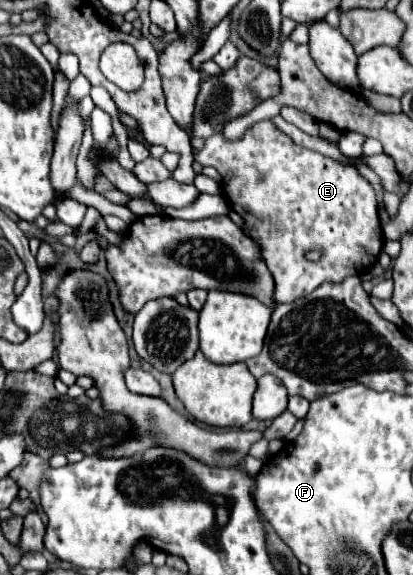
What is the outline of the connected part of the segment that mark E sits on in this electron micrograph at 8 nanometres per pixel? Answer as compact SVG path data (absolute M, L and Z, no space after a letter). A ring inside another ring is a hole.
M260 121L244 133L240 141L226 141L220 133L208 137L204 147L196 153L194 161L202 167L214 167L222 175L222 193L230 207L242 217L246 235L256 241L266 267L274 277L274 301L292 303L324 283L342 283L350 275L360 275L364 269L378 261L384 245L384 235L378 219L376 193L370 183L358 175L352 165L344 165L318 151L292 143L292 139L280 133L270 121ZM322 249L324 257L318 263L310 263L310 275L306 275L304 251Z

